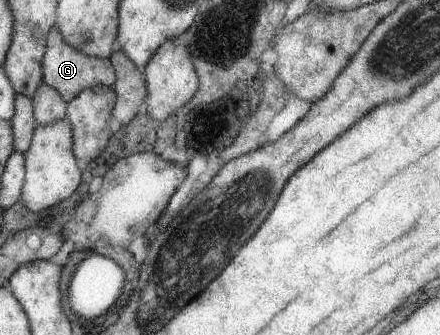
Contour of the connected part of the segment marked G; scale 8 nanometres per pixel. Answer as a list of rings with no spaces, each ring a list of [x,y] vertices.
[[[55,25],[48,33],[42,66],[44,82],[54,87],[66,102],[71,101],[72,97],[75,97],[75,95],[82,92],[85,88],[93,88],[93,85],[113,87],[116,82],[116,71],[110,58],[98,58],[81,53],[65,41],[65,38]]]

